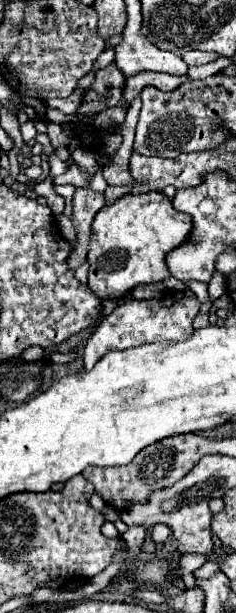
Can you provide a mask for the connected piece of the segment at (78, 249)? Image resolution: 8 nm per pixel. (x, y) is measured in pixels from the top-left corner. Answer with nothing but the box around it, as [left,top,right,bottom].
[69,187,105,269]

